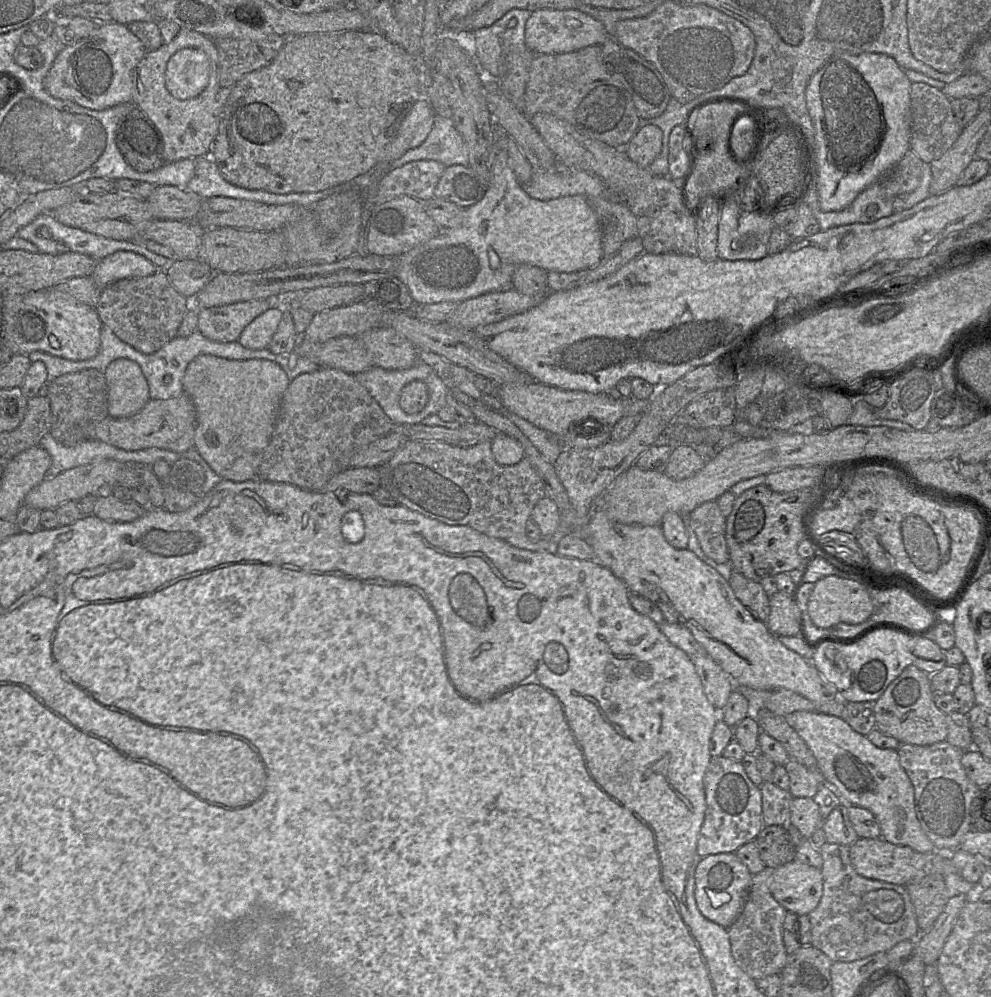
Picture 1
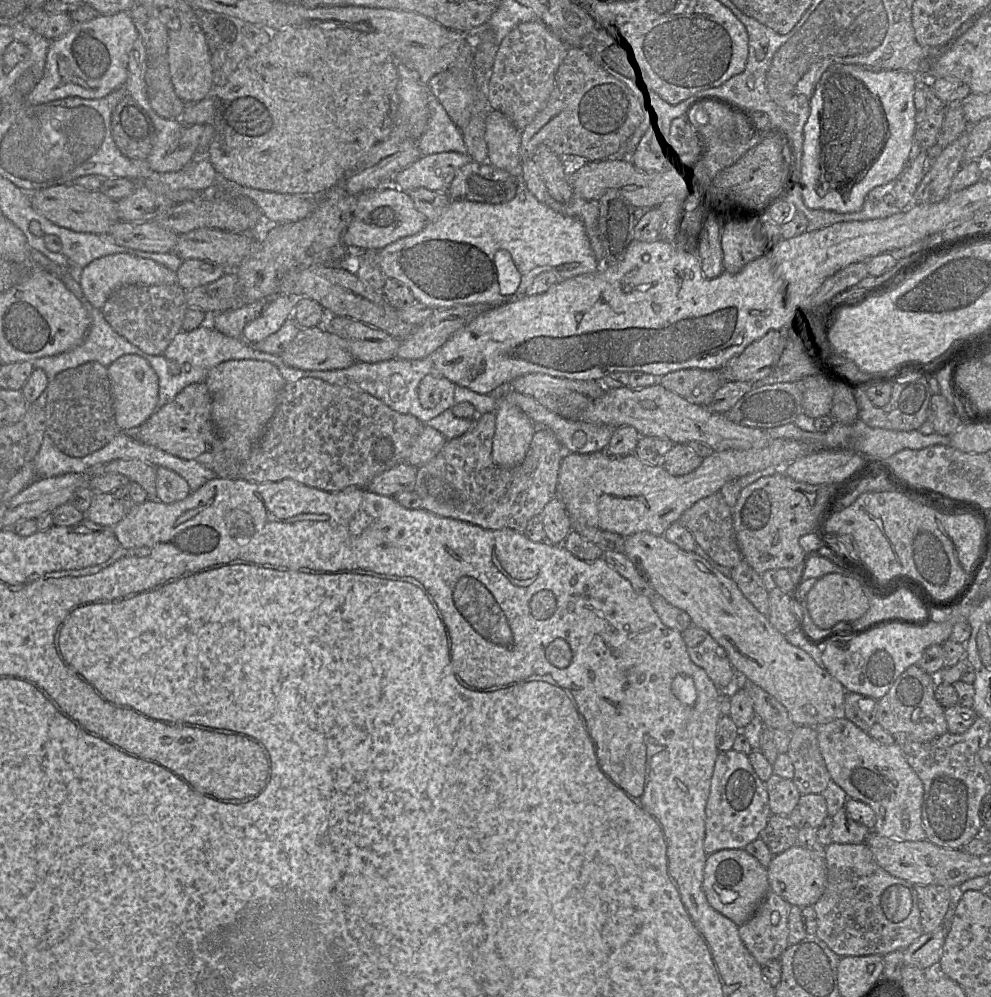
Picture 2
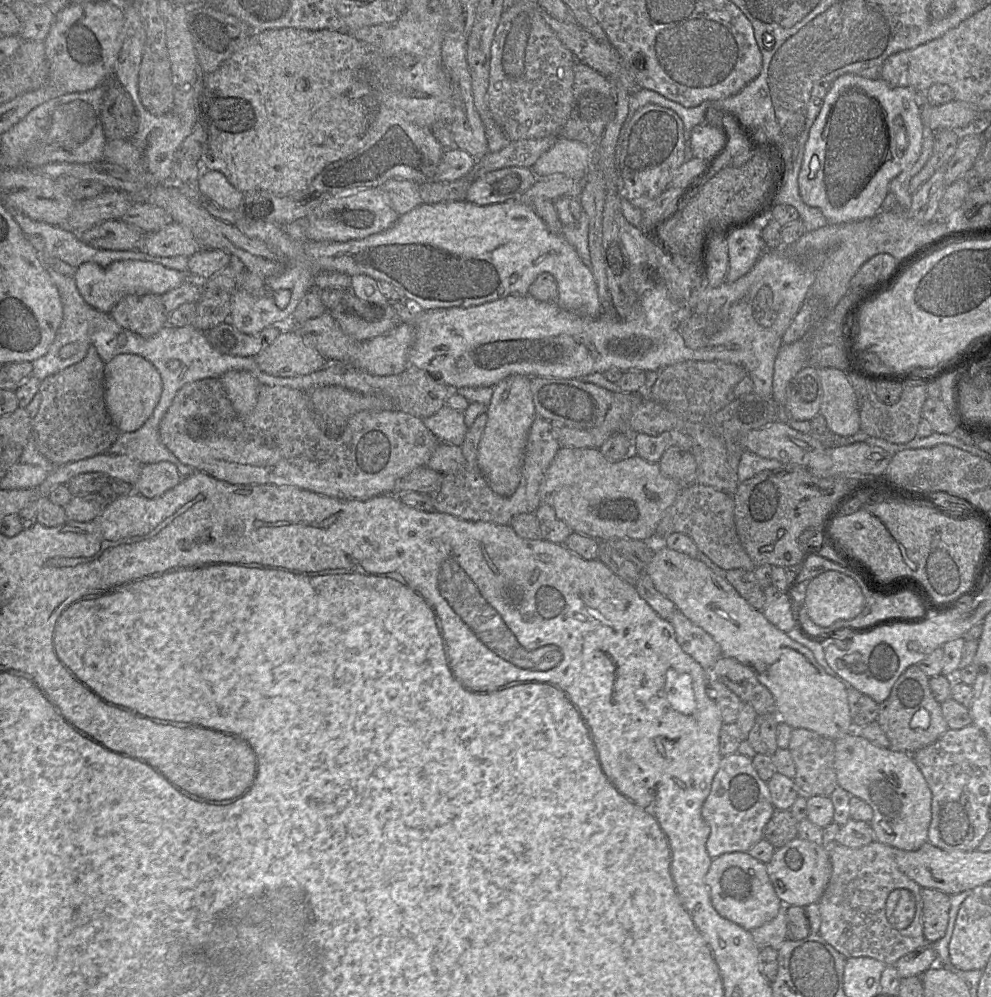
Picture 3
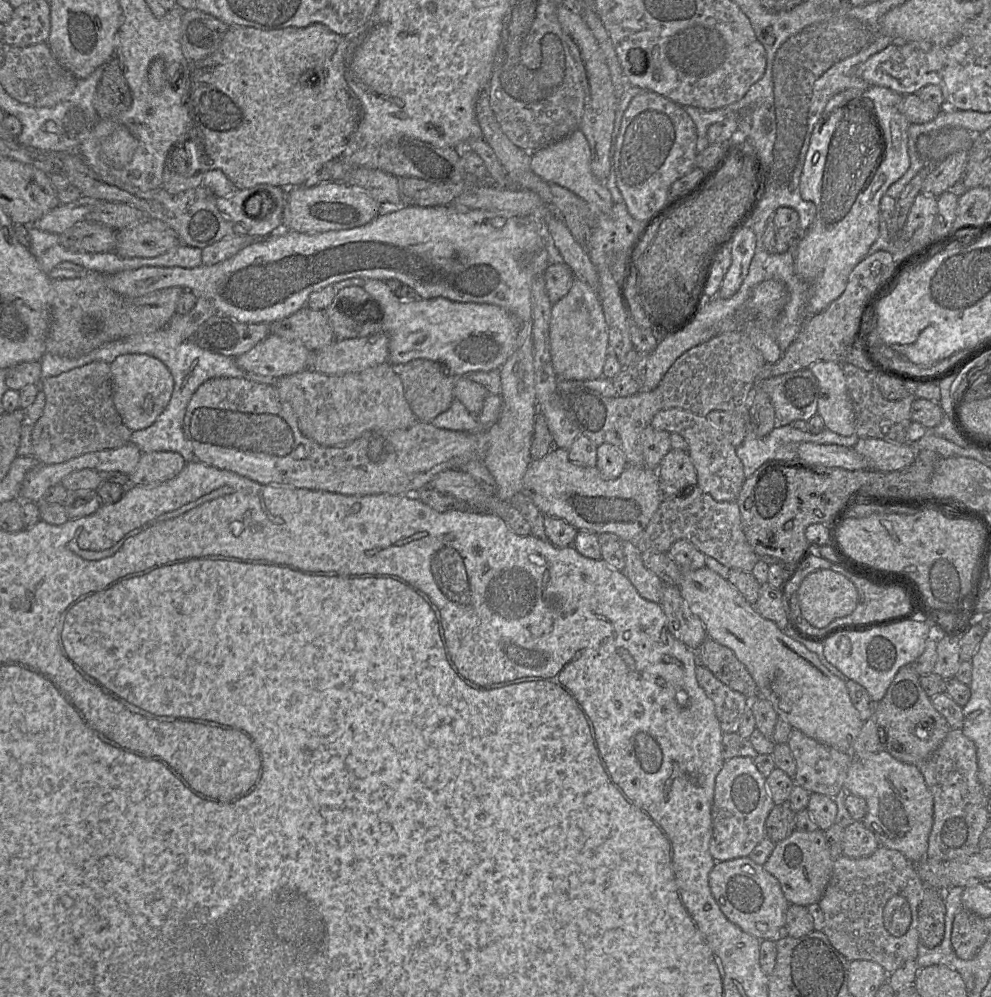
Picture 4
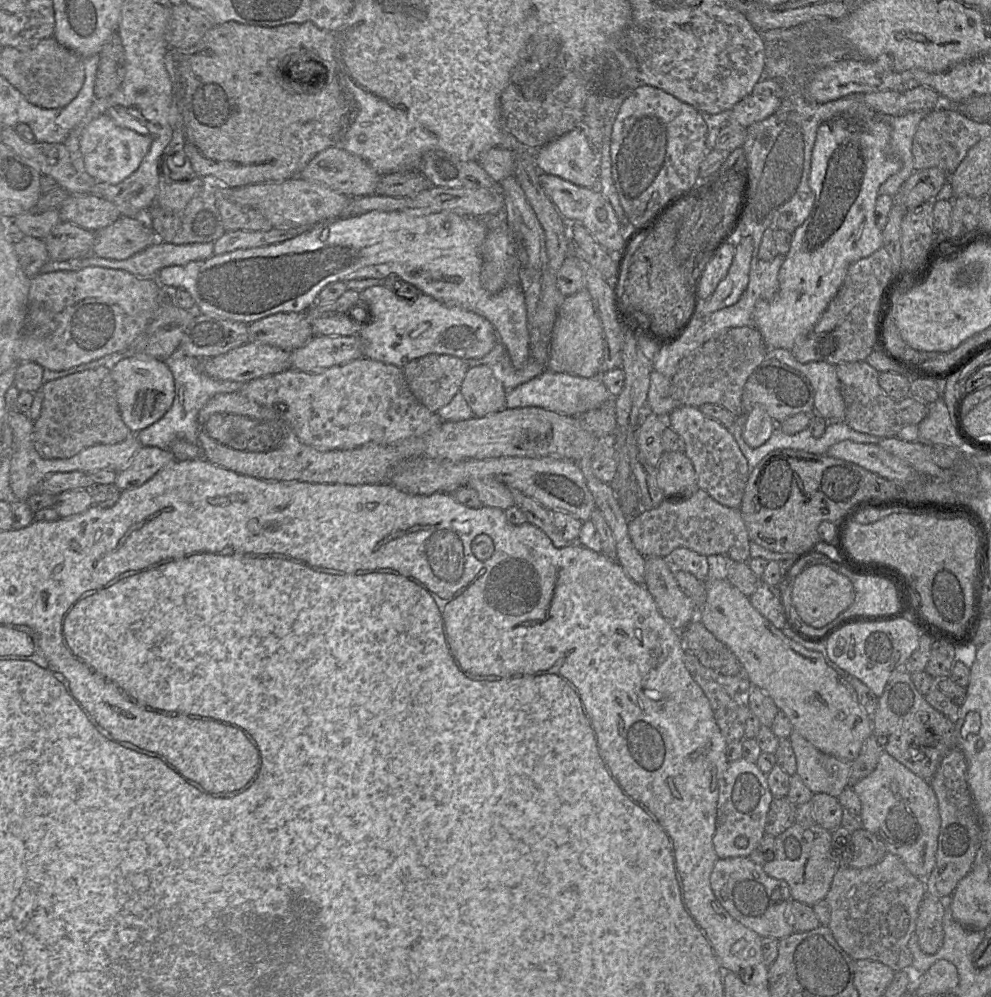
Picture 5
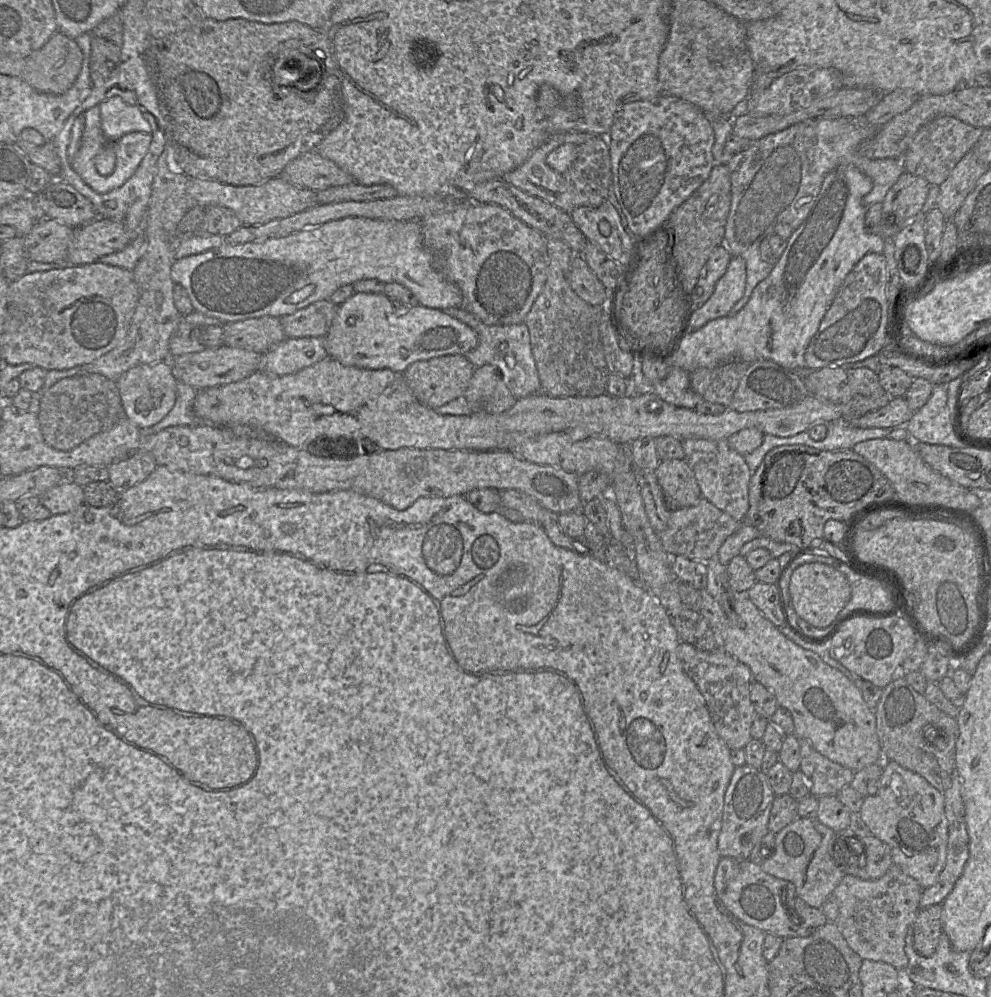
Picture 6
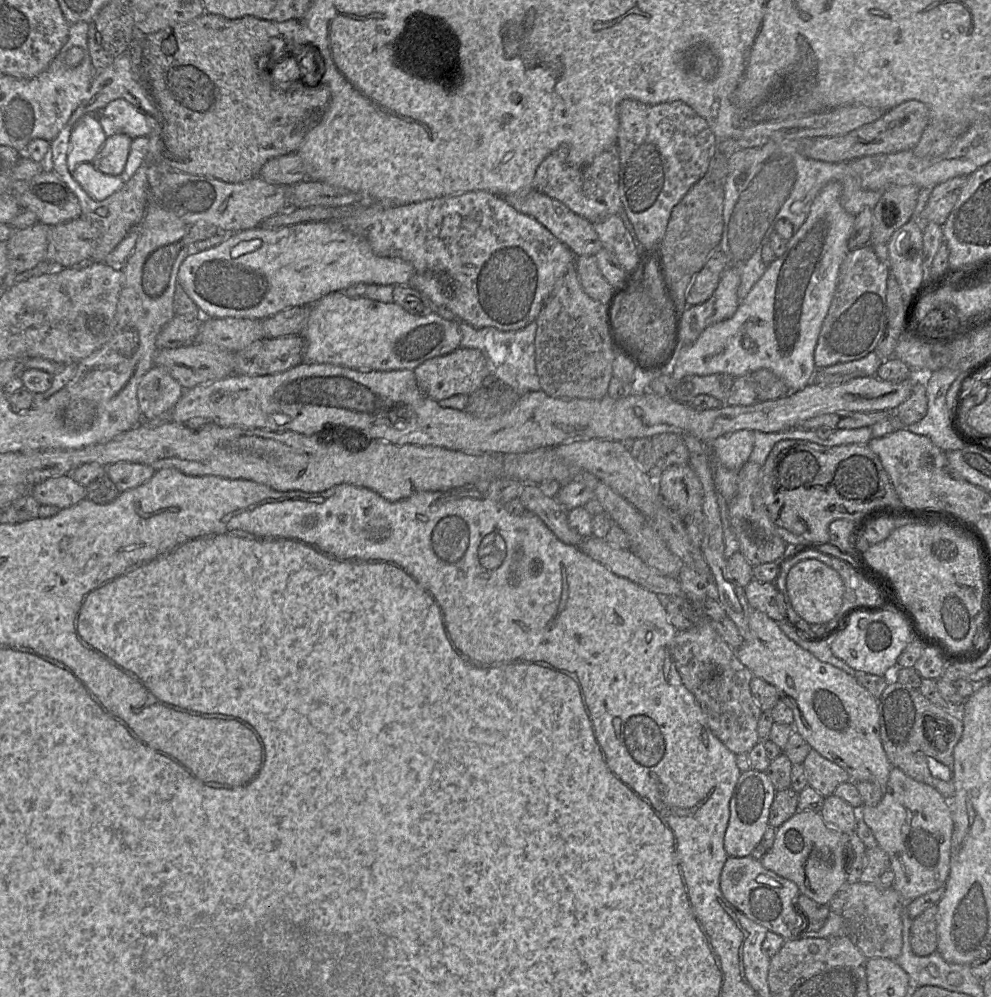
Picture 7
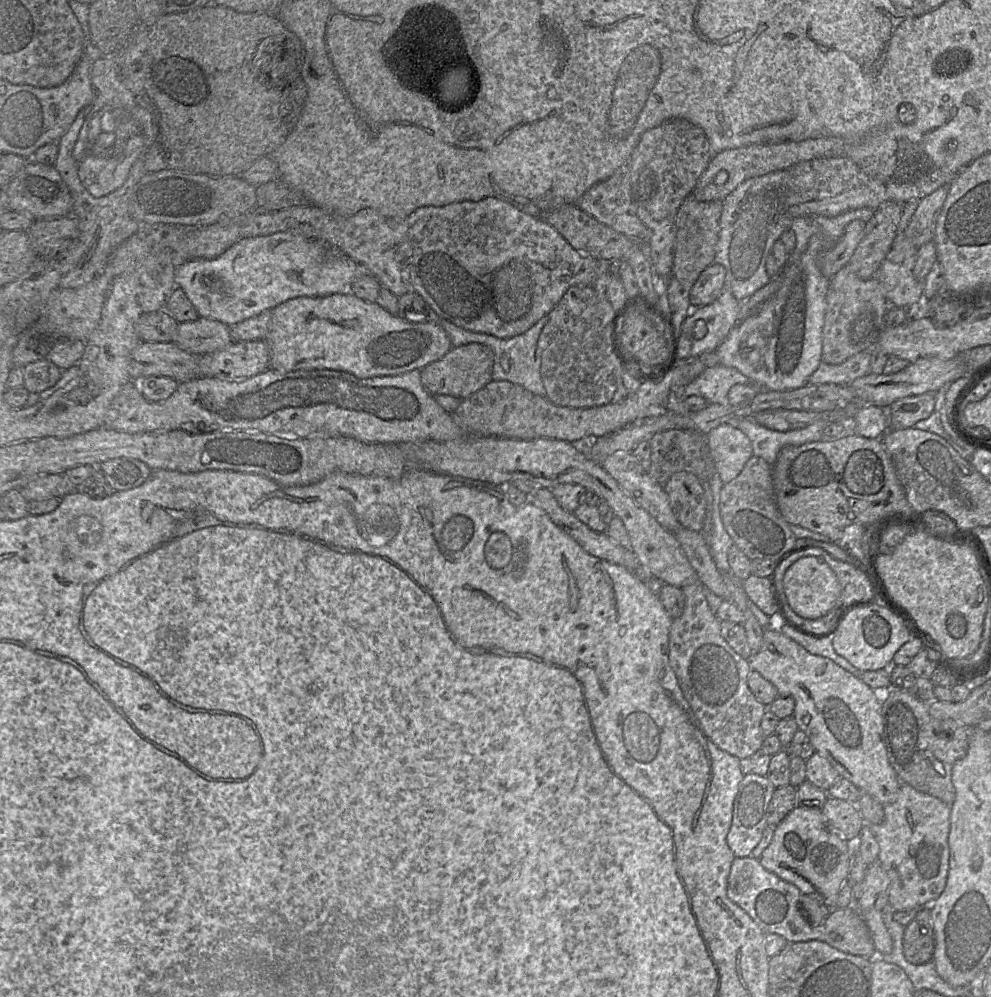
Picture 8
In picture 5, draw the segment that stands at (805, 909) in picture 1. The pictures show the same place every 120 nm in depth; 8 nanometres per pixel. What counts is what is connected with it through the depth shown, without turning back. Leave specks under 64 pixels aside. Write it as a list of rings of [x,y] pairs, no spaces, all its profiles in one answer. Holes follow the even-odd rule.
[[[794,823],[775,837],[773,858],[765,862],[764,872],[775,879],[787,883],[793,900],[814,906],[824,900],[839,866],[832,852],[832,835],[827,829],[817,825]]]

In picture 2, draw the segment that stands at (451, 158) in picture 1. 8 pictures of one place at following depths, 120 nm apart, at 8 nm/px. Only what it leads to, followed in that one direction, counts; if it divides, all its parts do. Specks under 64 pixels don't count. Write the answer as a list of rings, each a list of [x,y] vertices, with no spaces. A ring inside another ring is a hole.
[[[428,98],[430,117],[421,138],[417,141],[422,156],[440,152],[467,153],[461,130],[451,120],[437,98]]]

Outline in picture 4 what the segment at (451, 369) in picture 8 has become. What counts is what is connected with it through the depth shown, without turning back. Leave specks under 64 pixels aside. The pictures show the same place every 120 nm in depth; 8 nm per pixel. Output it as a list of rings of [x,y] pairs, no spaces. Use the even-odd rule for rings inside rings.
[[[415,359],[398,367],[397,371],[405,398],[418,421],[431,422],[447,410],[454,400],[453,390],[460,377],[450,374],[443,364],[427,359]]]

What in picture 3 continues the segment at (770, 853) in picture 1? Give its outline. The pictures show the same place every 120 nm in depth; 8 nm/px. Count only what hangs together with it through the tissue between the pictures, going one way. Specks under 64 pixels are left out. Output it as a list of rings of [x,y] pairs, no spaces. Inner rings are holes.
[[[775,809],[763,829],[763,839],[778,849],[796,837],[798,837],[798,821],[791,811]]]

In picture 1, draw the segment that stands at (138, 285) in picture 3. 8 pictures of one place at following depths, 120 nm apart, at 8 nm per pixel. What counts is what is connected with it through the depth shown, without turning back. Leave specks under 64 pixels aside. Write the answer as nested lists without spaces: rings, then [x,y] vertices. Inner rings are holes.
[[[119,251],[97,262],[90,276],[99,289],[129,278],[141,278],[159,269],[148,259],[132,252]]]

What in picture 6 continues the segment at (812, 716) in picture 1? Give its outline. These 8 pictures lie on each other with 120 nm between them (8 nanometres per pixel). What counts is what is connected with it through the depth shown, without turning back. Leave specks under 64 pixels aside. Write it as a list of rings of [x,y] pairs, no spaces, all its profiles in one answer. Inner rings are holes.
[[[884,760],[879,789],[875,795],[864,797],[859,813],[871,834],[889,846],[893,864],[915,879],[922,889],[937,882],[946,862],[948,844],[942,792],[919,774]]]

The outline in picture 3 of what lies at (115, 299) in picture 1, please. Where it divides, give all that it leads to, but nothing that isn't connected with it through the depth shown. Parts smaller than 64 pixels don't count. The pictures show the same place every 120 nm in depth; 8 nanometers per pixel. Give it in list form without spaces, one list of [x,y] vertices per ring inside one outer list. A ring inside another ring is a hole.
[[[130,294],[123,297],[109,312],[122,328],[142,337],[150,337],[168,325],[168,315],[161,295]]]

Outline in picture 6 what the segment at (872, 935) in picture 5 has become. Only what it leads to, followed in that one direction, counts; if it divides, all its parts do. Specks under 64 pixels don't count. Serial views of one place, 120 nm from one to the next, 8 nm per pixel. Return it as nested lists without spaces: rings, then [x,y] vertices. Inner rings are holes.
[[[893,864],[880,878],[863,880],[851,874],[845,874],[834,889],[832,895],[838,904],[838,918],[835,922],[848,946],[863,960],[884,962],[902,972],[908,965],[905,953],[905,937],[910,926],[913,926],[920,909],[919,902],[923,889],[919,883]]]

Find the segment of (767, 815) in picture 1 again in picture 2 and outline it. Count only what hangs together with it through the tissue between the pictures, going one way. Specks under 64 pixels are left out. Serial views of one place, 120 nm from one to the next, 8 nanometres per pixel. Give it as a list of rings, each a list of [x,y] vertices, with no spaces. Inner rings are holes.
[[[772,774],[765,784],[771,813],[789,816],[798,805],[801,796],[792,779],[785,779]]]

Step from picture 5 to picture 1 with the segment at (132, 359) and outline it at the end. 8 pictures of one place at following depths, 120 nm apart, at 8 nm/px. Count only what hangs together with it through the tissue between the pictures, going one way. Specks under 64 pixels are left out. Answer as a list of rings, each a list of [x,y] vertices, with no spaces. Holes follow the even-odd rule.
[[[119,358],[109,364],[104,374],[109,416],[130,417],[150,400],[148,382],[136,362]]]

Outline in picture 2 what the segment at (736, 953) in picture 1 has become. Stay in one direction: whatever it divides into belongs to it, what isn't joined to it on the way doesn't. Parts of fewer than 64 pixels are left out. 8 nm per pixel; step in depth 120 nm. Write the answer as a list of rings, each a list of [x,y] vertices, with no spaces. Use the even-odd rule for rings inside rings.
[[[769,891],[754,915],[738,928],[749,953],[761,966],[779,959],[789,947],[788,916],[791,905]]]

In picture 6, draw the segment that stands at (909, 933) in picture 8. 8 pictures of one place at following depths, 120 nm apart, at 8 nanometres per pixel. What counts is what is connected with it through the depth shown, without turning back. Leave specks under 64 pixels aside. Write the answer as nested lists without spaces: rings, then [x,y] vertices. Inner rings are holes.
[[[941,904],[919,909],[913,924],[913,946],[920,956],[930,957],[935,952],[943,932],[941,914]]]

